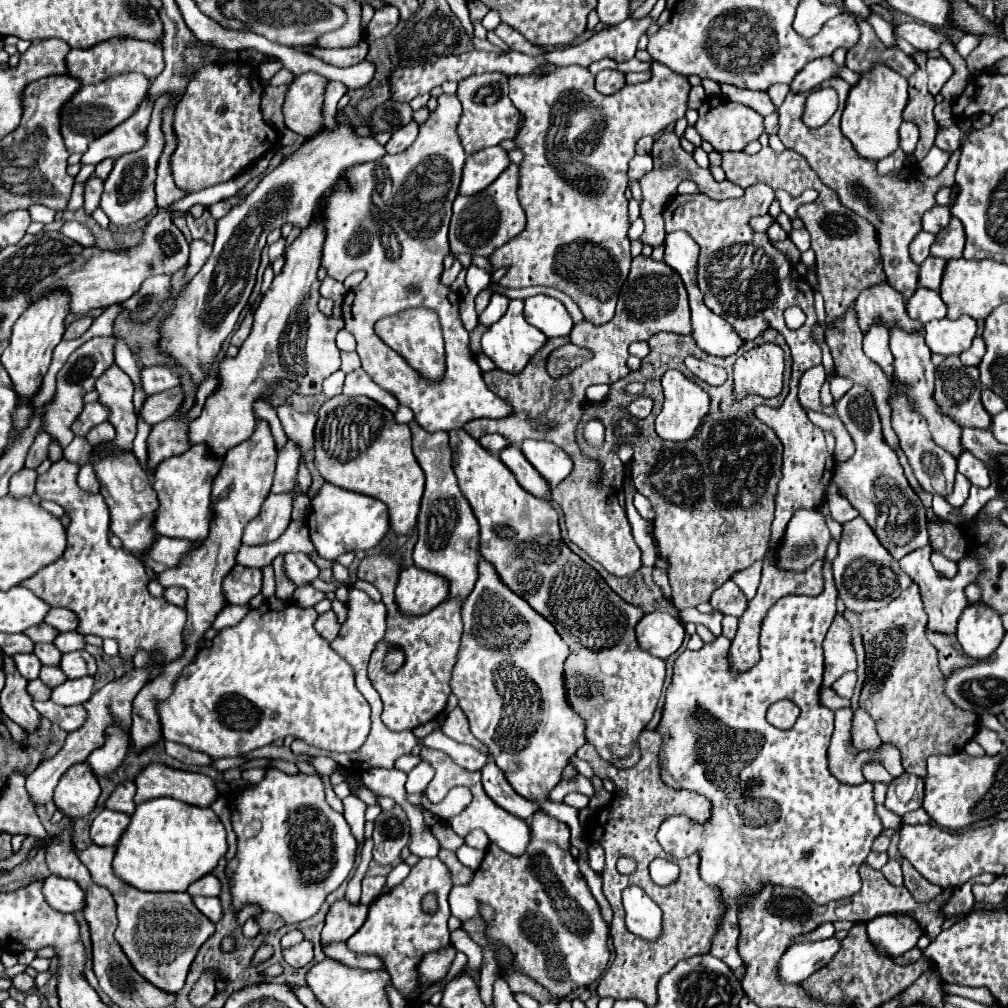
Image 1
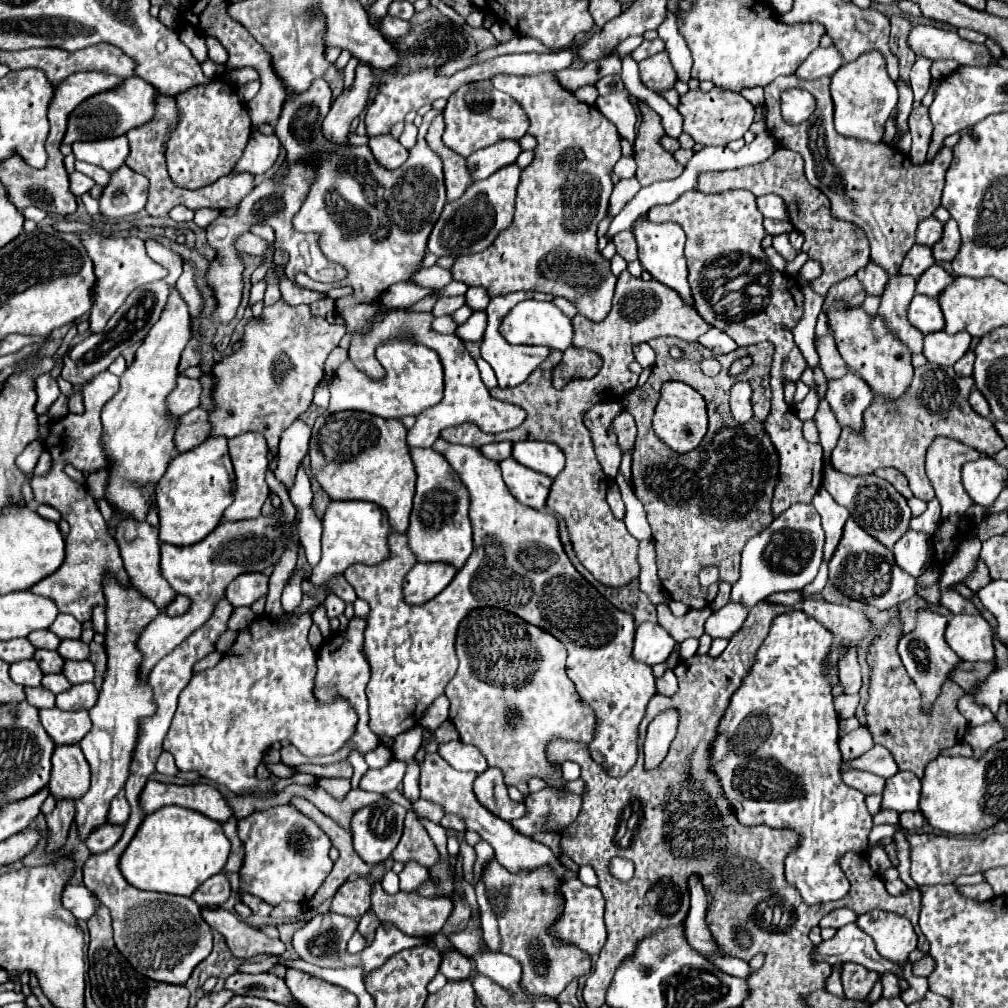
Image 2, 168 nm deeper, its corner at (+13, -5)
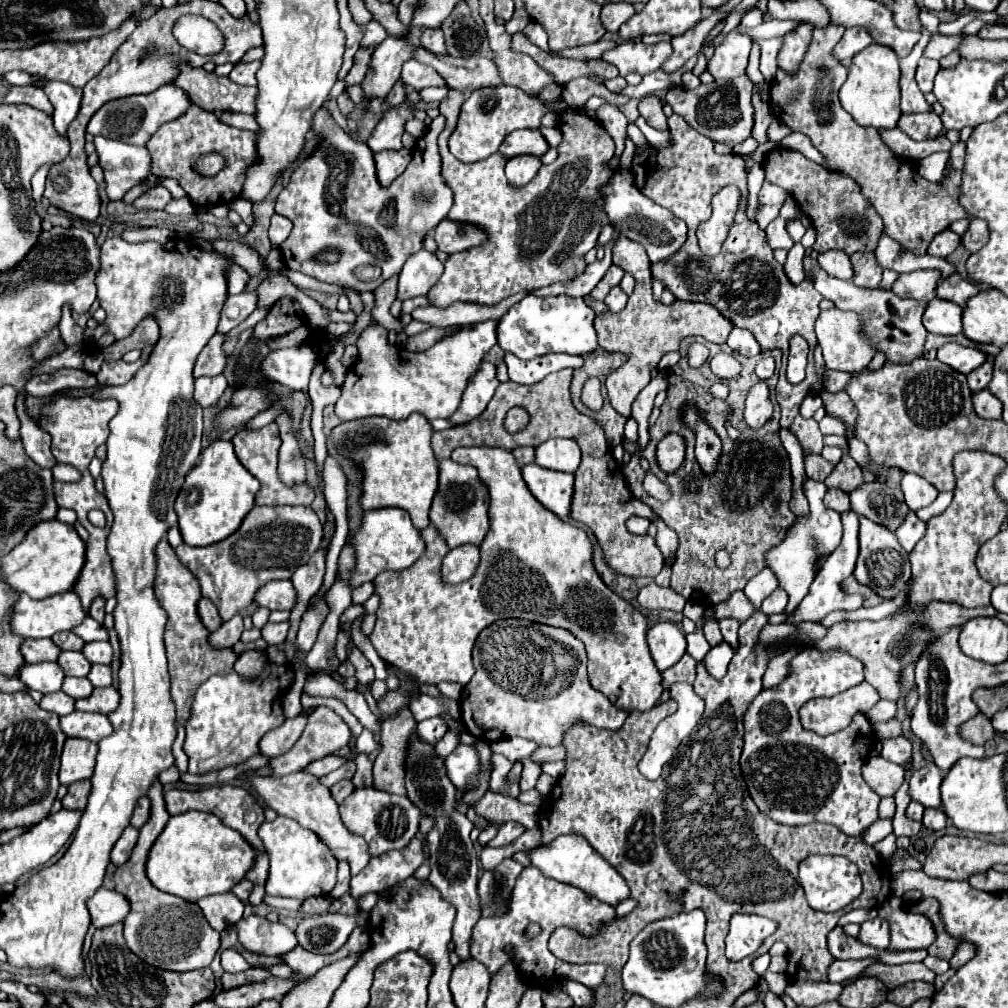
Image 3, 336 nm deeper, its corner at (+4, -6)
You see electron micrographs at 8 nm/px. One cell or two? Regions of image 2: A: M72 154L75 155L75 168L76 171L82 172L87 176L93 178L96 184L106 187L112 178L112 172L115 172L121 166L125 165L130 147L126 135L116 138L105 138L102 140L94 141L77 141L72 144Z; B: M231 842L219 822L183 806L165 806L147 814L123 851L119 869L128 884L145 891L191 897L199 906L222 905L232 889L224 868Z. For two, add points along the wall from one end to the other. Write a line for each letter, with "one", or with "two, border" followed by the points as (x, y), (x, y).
A: two, border (77, 161), (81, 160), (98, 165), (111, 173)
B: two, border (223, 872), (220, 871), (204, 880), (190, 896)

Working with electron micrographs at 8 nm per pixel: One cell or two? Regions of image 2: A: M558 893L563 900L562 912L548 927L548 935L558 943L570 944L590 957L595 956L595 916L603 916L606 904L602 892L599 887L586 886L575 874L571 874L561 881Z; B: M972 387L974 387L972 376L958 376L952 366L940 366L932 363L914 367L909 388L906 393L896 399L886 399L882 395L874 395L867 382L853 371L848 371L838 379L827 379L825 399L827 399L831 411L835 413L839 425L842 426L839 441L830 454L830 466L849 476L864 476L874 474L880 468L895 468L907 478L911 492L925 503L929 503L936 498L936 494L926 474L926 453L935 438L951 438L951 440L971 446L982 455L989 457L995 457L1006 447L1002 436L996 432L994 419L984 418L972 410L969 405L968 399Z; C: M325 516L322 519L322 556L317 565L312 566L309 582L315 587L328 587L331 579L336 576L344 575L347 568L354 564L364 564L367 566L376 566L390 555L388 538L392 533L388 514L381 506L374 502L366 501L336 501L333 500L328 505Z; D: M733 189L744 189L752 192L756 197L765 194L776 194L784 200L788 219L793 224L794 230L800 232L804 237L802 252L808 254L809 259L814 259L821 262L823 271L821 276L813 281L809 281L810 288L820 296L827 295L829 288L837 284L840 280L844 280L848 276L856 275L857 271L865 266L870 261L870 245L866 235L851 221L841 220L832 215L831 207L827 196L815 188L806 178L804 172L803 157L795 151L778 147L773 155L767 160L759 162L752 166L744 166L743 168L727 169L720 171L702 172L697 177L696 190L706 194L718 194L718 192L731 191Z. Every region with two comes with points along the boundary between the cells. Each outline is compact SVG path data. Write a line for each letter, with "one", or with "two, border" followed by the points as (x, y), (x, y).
A: one
B: two, border (874, 395), (862, 413), (859, 428), (856, 430), (845, 426), (842, 429)
C: one
D: one

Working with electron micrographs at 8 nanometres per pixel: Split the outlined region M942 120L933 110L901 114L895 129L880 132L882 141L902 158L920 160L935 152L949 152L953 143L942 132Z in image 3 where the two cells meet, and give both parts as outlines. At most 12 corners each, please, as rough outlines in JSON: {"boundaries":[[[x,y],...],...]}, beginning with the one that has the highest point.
{"boundaries":[[[933,110],[901,114],[898,127],[916,141],[942,132]],[[898,126],[883,130],[882,141],[899,156],[917,160],[949,152],[945,135],[916,141]]]}

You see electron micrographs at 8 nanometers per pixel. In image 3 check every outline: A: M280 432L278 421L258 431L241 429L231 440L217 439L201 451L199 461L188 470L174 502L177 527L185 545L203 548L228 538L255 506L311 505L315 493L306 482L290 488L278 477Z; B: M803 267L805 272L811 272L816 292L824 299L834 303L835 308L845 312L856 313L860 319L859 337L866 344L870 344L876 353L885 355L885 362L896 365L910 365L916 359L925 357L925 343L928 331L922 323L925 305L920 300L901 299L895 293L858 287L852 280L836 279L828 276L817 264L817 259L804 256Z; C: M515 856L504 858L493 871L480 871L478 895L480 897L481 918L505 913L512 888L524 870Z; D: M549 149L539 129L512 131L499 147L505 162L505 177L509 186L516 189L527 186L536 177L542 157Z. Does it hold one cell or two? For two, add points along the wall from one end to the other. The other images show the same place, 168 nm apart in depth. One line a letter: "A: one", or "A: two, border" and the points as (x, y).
A: two, border (231, 439), (237, 459), (259, 482), (259, 488), (253, 499), (254, 506)
B: one
C: one
D: two, border (538, 158), (534, 155), (518, 155), (506, 161)

